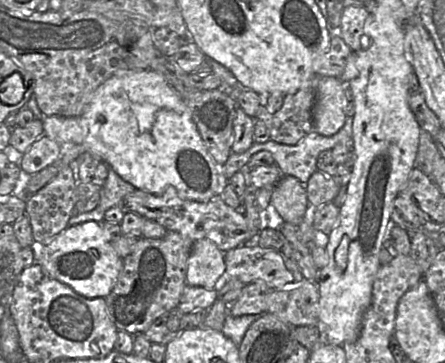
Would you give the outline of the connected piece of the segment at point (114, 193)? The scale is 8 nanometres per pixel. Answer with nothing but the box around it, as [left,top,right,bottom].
[68,164,136,226]

